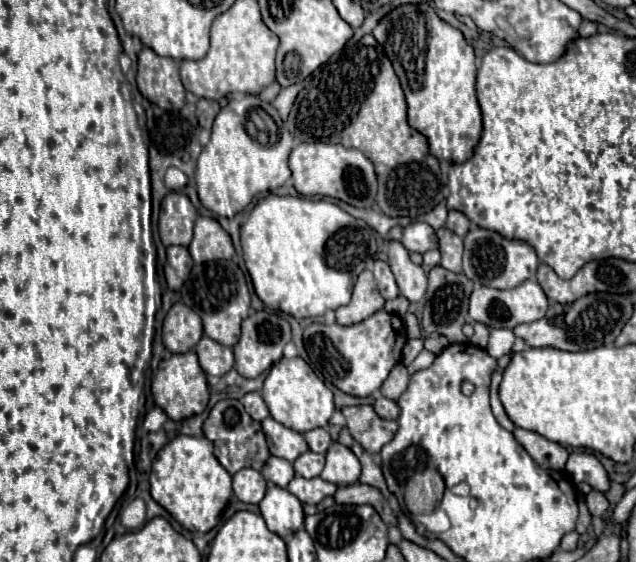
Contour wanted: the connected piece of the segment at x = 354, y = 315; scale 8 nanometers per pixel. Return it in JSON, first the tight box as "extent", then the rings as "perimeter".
{"extent":[336,270,384,326],"perimeter":[[[364,270],[354,284],[350,304],[336,310],[336,320],[340,326],[352,326],[364,322],[382,308],[384,308],[384,298],[376,290],[372,272]]]}

